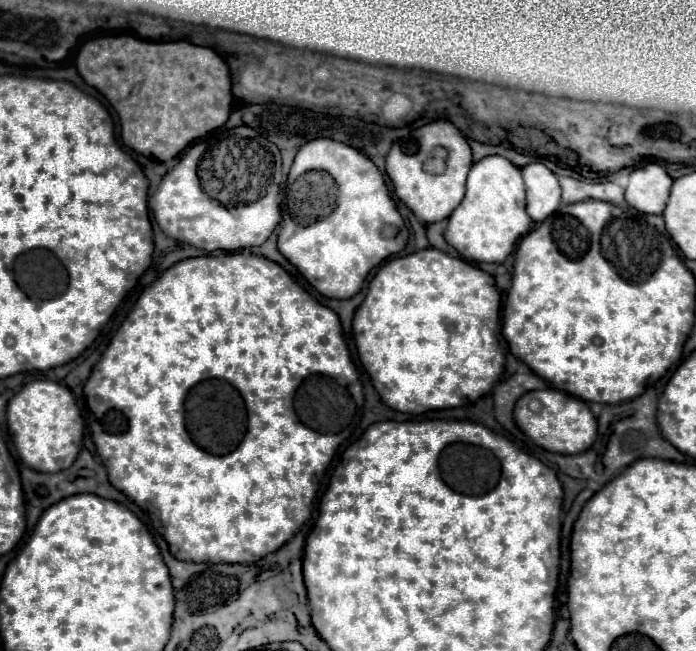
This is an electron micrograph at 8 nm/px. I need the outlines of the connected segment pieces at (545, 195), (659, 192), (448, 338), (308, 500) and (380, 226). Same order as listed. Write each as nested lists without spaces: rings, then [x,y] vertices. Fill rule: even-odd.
[[[530,163],[522,167],[522,177],[526,185],[526,211],[540,223],[544,217],[550,217],[560,205],[560,183],[558,175],[552,173],[544,163]]]
[[[648,163],[630,173],[626,185],[626,201],[640,213],[662,215],[670,197],[672,179],[658,163]]]
[[[428,247],[428,249],[422,249],[422,251],[410,253],[406,257],[390,259],[390,261],[386,261],[378,269],[378,273],[374,275],[374,279],[368,285],[368,293],[366,293],[364,303],[356,309],[352,331],[354,331],[354,341],[356,341],[358,357],[360,357],[362,365],[364,365],[364,369],[368,371],[368,375],[372,379],[372,385],[376,381],[376,391],[382,397],[382,401],[388,407],[396,409],[396,411],[420,415],[420,413],[426,413],[426,411],[460,407],[460,405],[478,401],[482,395],[486,395],[486,393],[492,391],[492,387],[496,385],[496,381],[500,379],[500,375],[504,371],[504,355],[500,351],[498,337],[496,337],[498,321],[500,321],[500,293],[496,289],[494,277],[488,275],[488,273],[484,273],[482,269],[478,269],[478,267],[462,261],[462,259],[450,257],[450,255],[446,255],[446,253],[438,251],[438,249]]]
[[[222,253],[216,257],[202,255],[184,259],[166,269],[150,287],[144,289],[134,305],[134,311],[124,319],[112,337],[108,349],[94,365],[92,375],[84,385],[84,395],[90,411],[96,417],[96,423],[90,425],[92,439],[108,471],[108,481],[148,511],[152,525],[162,533],[170,545],[170,553],[174,553],[176,559],[194,563],[254,563],[290,541],[294,533],[308,521],[320,479],[328,470],[338,447],[356,429],[362,411],[356,397],[362,397],[358,373],[342,339],[338,315],[332,309],[318,305],[318,301],[312,299],[278,263],[246,253]]]
[[[312,139],[296,153],[288,175],[288,195],[282,227],[278,233],[278,251],[304,275],[304,279],[328,299],[354,297],[368,273],[384,259],[400,253],[408,241],[408,229],[396,211],[378,167],[358,149],[334,139]]]

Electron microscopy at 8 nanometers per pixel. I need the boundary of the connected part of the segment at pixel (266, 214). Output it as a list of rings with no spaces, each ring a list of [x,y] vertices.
[[[244,125],[236,129],[218,129],[208,139],[188,147],[188,157],[180,157],[178,165],[164,175],[158,191],[148,199],[148,207],[154,213],[158,227],[168,237],[180,243],[188,243],[204,251],[216,249],[238,251],[244,247],[262,245],[276,229],[280,221],[280,205],[278,205],[280,175],[282,175],[280,151],[272,141],[268,141],[266,137]]]

